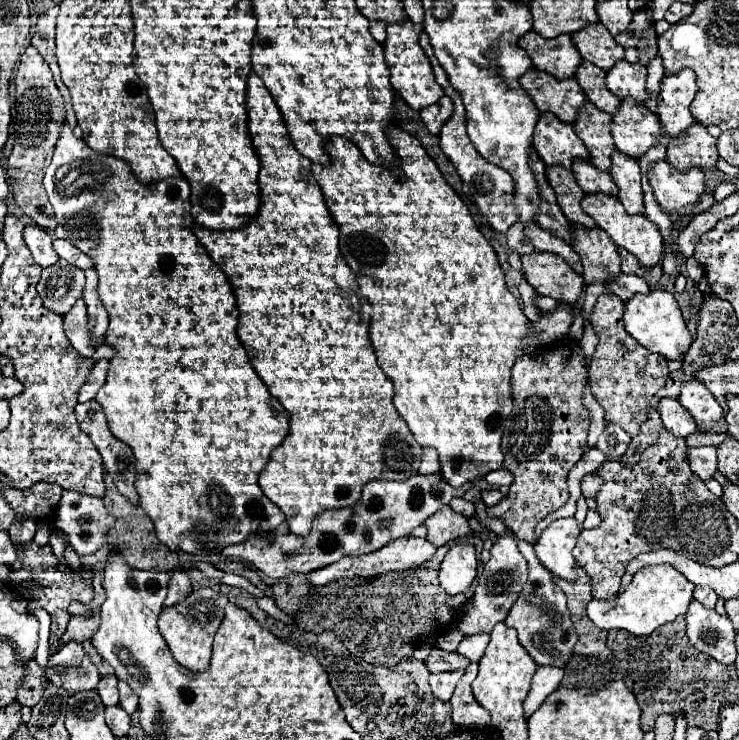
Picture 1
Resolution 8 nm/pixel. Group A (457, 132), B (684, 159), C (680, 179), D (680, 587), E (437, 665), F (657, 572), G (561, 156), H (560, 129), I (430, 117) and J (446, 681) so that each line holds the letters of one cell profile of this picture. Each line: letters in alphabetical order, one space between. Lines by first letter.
A
B
C
D F
E
G H
I
J

